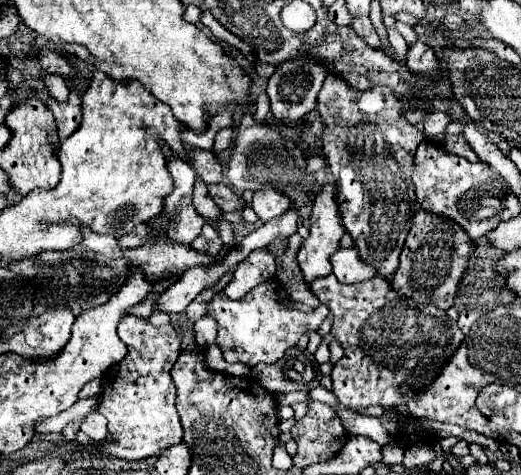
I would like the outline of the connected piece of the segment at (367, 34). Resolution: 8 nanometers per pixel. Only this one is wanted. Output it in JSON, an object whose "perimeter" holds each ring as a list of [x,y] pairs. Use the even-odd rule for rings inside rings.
{"perimeter":[[[353,16],[350,26],[369,46],[373,46],[373,48],[381,46],[379,36],[377,36],[377,32],[375,32],[369,16]]]}

